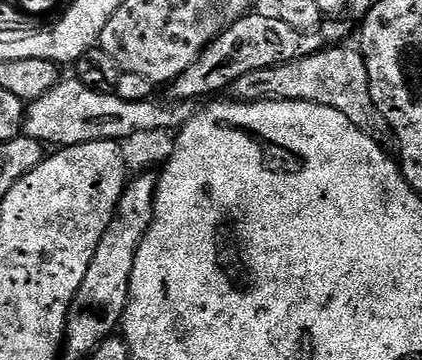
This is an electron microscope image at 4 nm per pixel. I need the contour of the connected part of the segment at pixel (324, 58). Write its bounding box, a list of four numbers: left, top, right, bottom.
[231,46,391,144]

